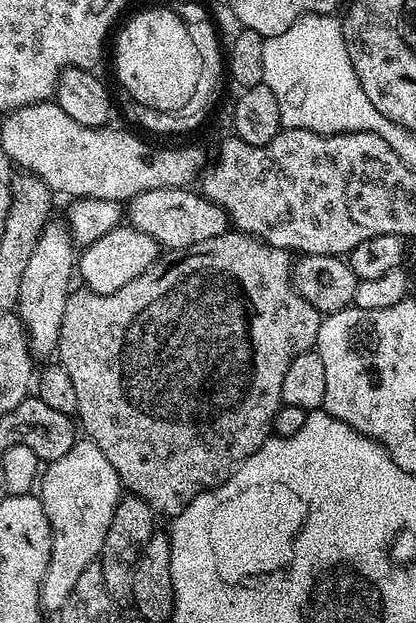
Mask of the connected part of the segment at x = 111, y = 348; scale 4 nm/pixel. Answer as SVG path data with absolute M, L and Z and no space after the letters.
M230 230L219 234L219 238L207 238L207 242L196 244L184 254L178 255L174 264L158 262L152 264L139 278L127 282L127 286L119 286L115 294L95 294L88 290L70 291L67 298L67 310L63 310L63 326L59 326L59 342L56 359L71 376L75 386L78 408L76 419L80 427L85 427L84 435L107 454L107 462L115 466L115 474L119 474L122 489L126 493L143 498L153 507L158 517L172 518L180 514L199 494L210 492L223 482L233 477L234 468L239 467L263 442L269 439L274 431L273 419L277 411L283 408L283 377L287 374L287 366L299 358L299 354L310 351L316 345L322 313L307 302L295 290L293 285L294 257L284 248L276 248L262 240L255 239L245 232Z

